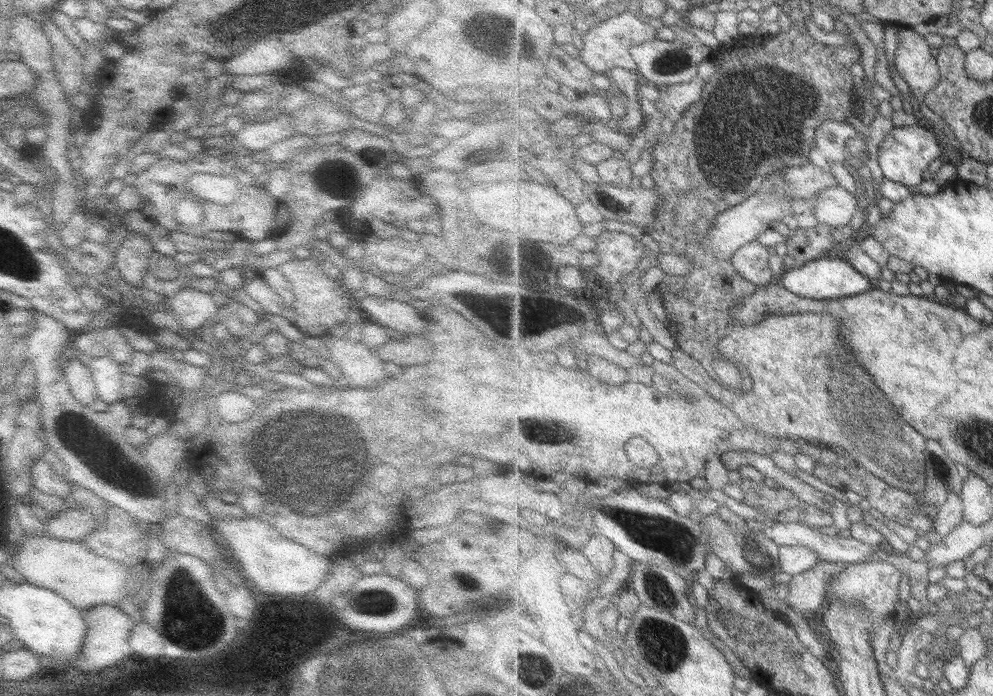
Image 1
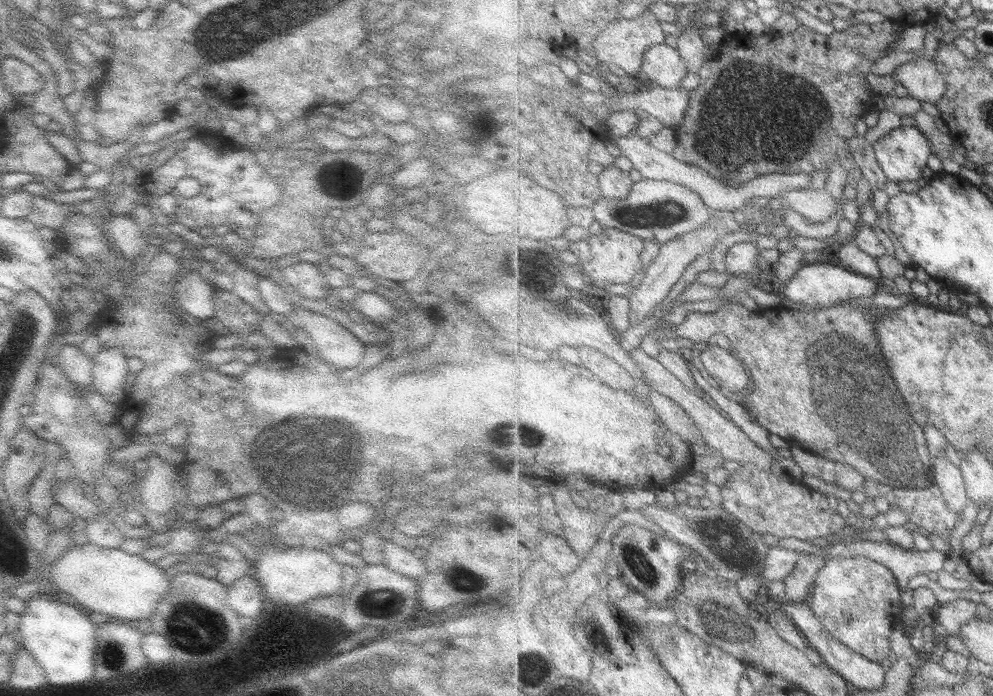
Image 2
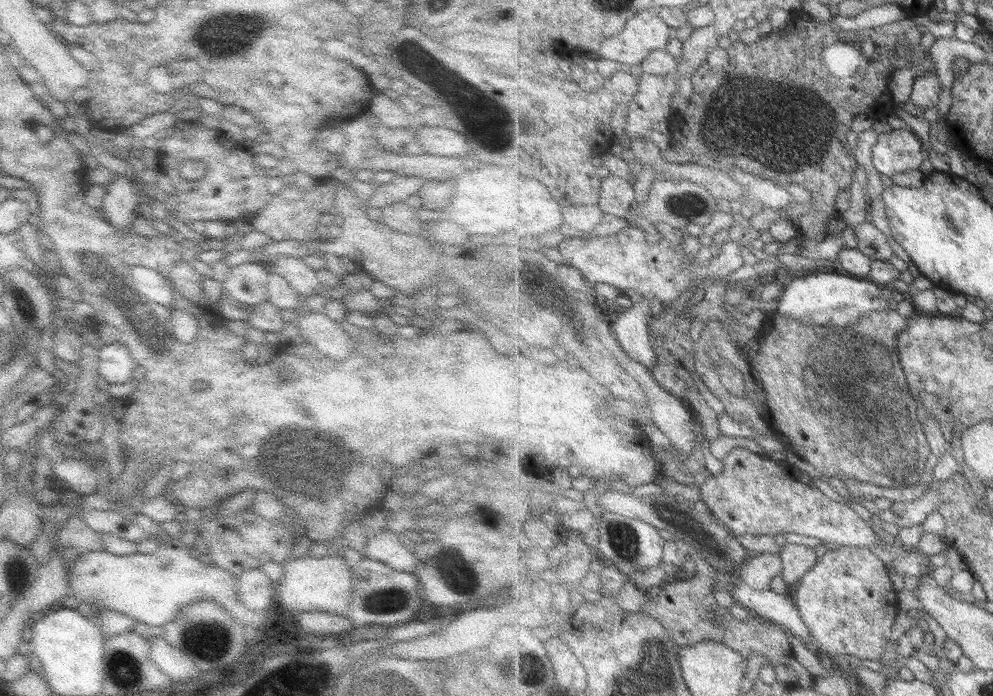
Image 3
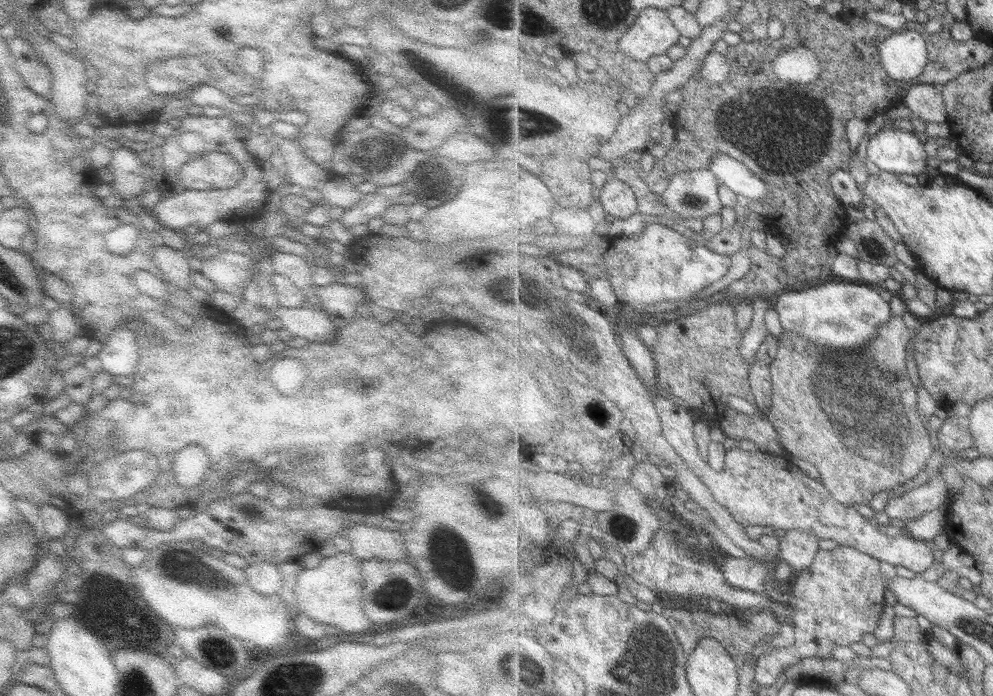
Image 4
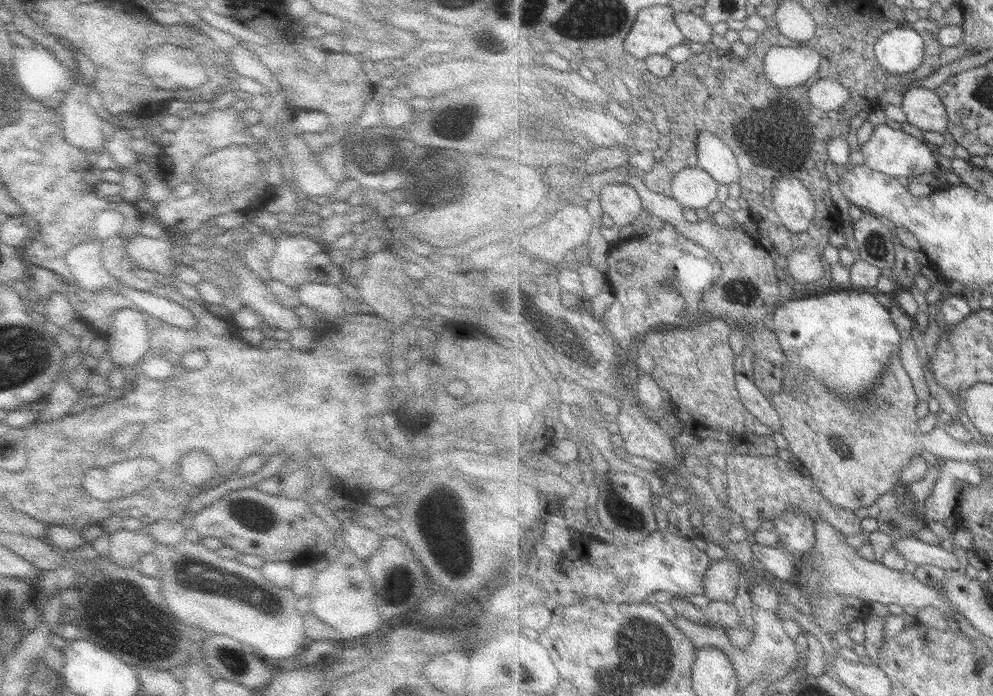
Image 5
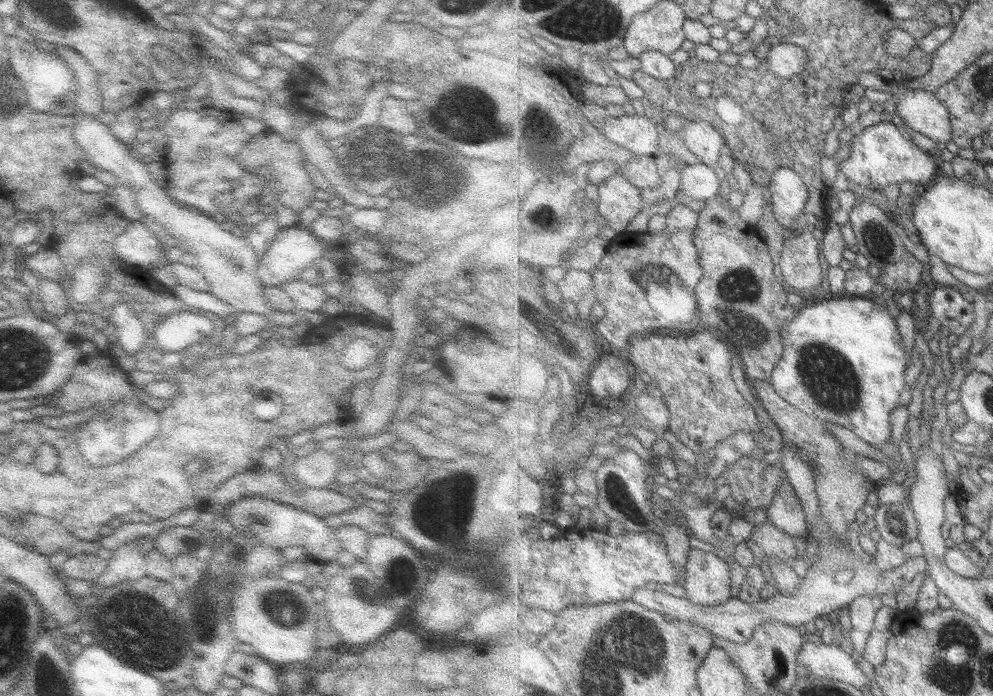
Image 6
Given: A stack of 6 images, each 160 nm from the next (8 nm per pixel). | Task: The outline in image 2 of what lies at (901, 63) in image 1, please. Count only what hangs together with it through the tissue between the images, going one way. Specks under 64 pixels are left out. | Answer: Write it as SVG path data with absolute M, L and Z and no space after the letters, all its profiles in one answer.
M929 54L898 65L894 74L898 82L909 91L910 96L920 102L936 105L948 90L943 74Z

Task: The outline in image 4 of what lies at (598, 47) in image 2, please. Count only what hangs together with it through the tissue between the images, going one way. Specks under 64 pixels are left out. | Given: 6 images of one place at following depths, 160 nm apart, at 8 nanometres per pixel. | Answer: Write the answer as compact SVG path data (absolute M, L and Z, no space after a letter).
M646 8L637 17L633 26L625 32L625 36L620 38L620 50L629 58L633 58L640 62L647 63L652 56L667 54L671 46L677 45L679 40L680 29L673 24L667 11L658 8Z

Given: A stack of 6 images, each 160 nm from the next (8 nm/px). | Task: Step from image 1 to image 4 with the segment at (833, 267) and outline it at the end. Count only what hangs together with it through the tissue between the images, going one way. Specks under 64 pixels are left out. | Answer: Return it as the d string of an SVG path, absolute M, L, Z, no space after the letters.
M845 280L831 281L814 288L805 288L805 290L788 289L786 293L778 297L775 311L779 315L784 333L795 338L801 336L813 342L817 348L829 348L829 352L857 352L857 348L865 348L877 336L879 328L883 328L883 324L887 324L893 316L891 304L883 300L877 290L863 283L851 283Z

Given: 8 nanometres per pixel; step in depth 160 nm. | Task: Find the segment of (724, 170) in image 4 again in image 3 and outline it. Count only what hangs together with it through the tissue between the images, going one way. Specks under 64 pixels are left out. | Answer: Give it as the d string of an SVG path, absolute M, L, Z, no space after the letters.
M737 168L731 170L730 175L748 190L746 202L760 203L763 204L763 207L780 213L781 210L787 209L794 202L793 197L788 192L785 193L784 184L755 178L755 176L745 174Z

